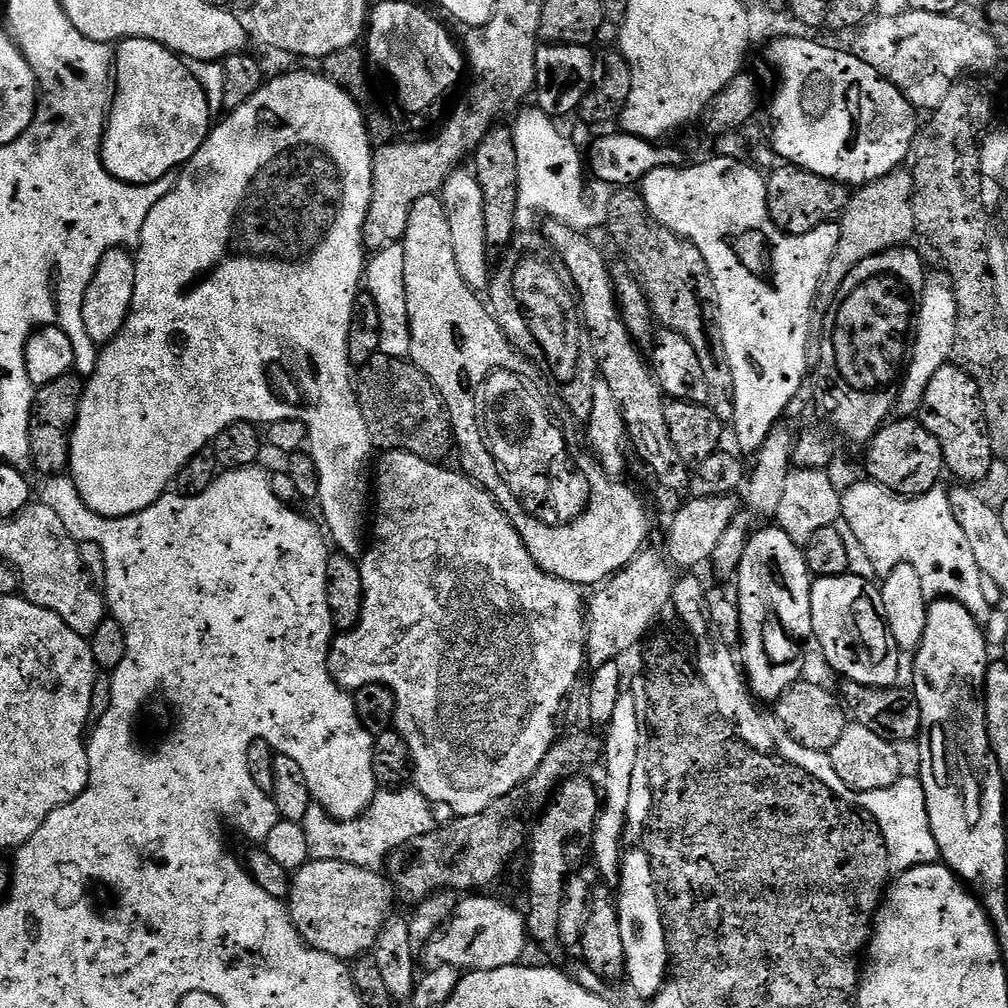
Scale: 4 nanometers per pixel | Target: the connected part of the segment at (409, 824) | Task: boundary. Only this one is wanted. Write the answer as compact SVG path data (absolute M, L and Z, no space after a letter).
M415 786L377 791L372 805L353 820L336 820L319 802L314 802L306 810L303 822L309 857L379 869L379 864L383 865L396 849L433 832L438 822L432 817L432 811L433 805Z

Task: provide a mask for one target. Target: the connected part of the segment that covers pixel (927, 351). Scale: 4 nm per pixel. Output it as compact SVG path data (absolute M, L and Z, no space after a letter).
M936 270L927 277L920 306L916 310L916 330L912 337L912 350L910 363L906 369L906 375L900 384L900 399L898 412L901 417L912 418L919 413L926 398L926 386L930 386L934 374L942 370L944 364L952 359L954 350L954 330L958 318L958 308L954 302L952 286L943 272Z

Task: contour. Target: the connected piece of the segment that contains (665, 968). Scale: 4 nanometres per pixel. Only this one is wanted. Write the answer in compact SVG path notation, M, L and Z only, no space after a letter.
M643 847L623 853L620 863L620 883L615 897L618 922L622 926L622 947L626 949L624 976L628 984L644 1002L657 996L670 976L666 934L662 926L660 903L656 897L656 883L650 866L650 858Z

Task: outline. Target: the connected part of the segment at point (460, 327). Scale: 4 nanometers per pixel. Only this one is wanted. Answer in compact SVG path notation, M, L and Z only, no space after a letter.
M439 195L418 198L418 202L414 202L402 243L406 254L406 310L410 314L410 359L426 374L426 378L430 378L430 382L448 408L448 417L452 420L454 444L458 452L460 448L459 467L469 480L476 481L498 501L500 508L518 530L526 550L530 550L530 558L534 558L534 562L546 574L562 578L577 586L603 584L608 577L621 572L647 545L644 543L648 540L648 508L644 505L643 498L630 485L620 484L624 482L609 483L612 484L609 488L599 486L595 491L595 500L588 516L584 516L575 527L559 531L552 531L530 514L526 514L520 500L509 494L505 488L501 467L492 457L488 441L484 439L484 429L478 415L478 397L484 379L492 372L513 372L523 380L536 382L541 379L540 371L506 339L495 316L486 307L485 301L483 299L480 301L477 293L473 292L470 286L466 286L462 274L458 274L458 262L454 262L454 246L450 243L450 222L446 222L444 201Z

